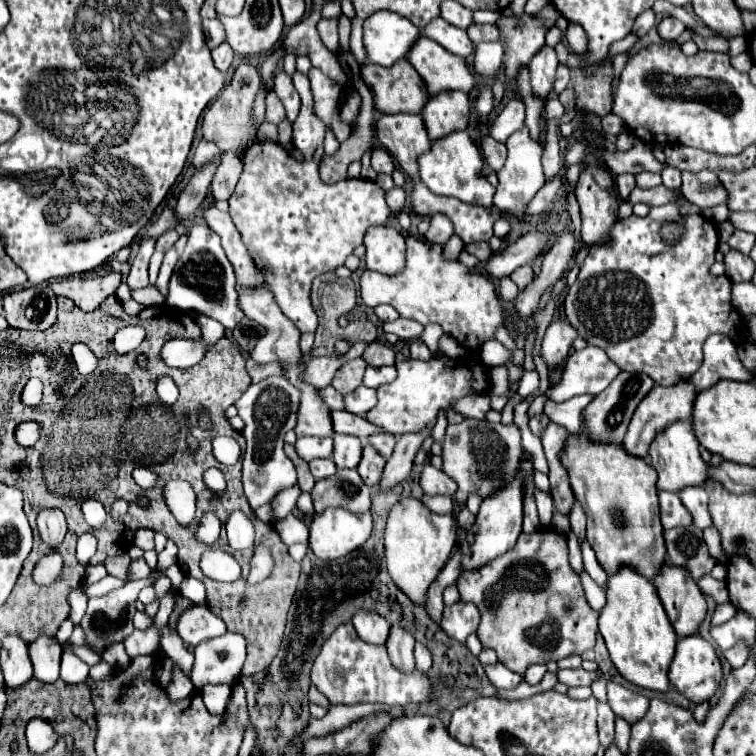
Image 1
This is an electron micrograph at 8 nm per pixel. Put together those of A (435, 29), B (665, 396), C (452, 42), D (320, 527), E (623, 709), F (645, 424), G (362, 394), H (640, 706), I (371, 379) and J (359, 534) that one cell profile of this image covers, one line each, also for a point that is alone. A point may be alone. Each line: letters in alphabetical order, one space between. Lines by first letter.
A C
B F
D J
E H
G
I

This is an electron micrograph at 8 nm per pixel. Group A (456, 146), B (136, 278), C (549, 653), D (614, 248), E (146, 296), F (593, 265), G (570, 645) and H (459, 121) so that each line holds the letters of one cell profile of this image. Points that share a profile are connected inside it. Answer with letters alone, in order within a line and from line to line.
A
B
C G
D F
E
H

